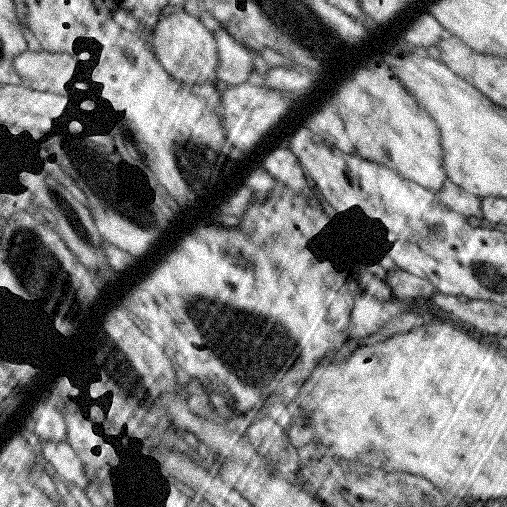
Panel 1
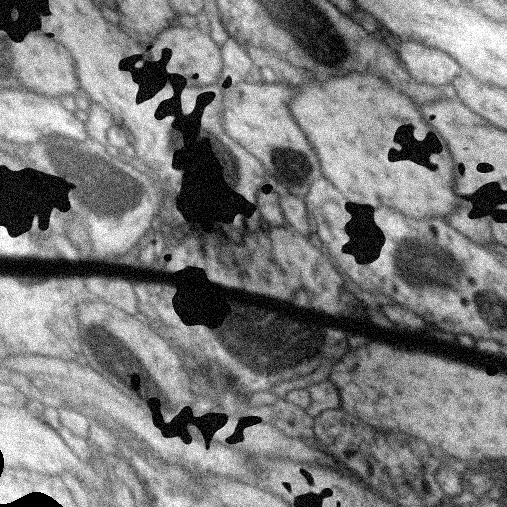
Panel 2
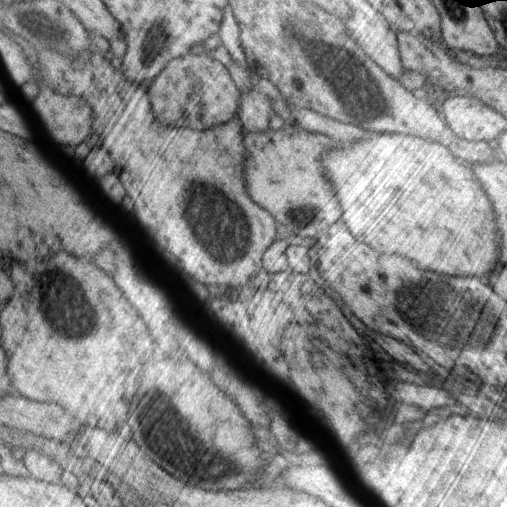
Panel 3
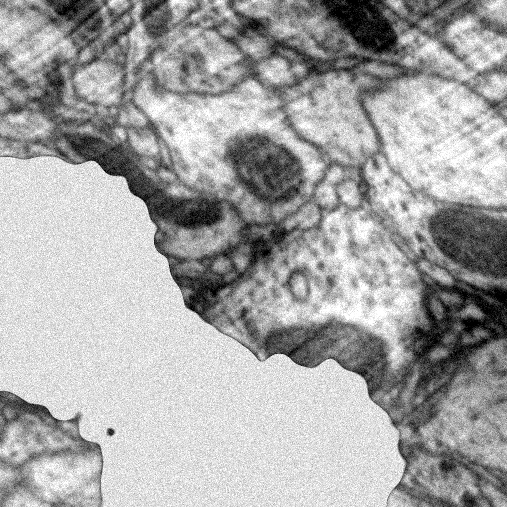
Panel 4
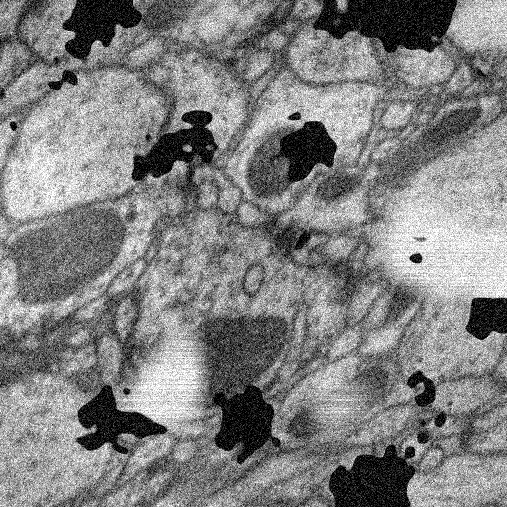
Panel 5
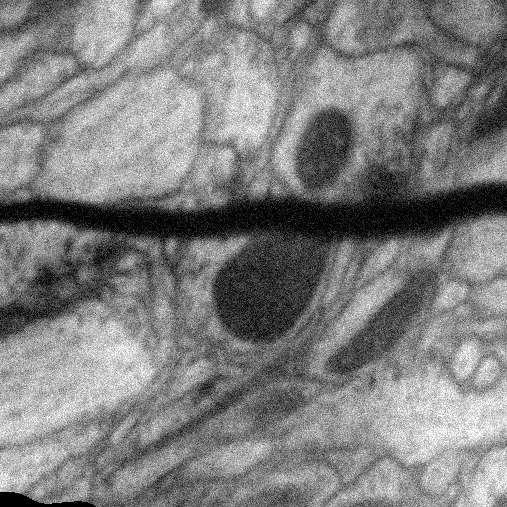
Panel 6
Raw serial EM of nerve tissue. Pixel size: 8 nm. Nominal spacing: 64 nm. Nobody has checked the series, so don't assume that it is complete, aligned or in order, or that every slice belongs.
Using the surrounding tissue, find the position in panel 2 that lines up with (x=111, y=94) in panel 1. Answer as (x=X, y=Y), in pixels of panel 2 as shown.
(x=99, y=89)

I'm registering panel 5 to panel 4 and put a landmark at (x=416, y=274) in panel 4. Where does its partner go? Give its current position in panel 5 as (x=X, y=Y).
(x=144, y=283)

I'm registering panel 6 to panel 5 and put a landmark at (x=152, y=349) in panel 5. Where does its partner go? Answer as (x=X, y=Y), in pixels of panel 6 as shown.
(x=200, y=273)

